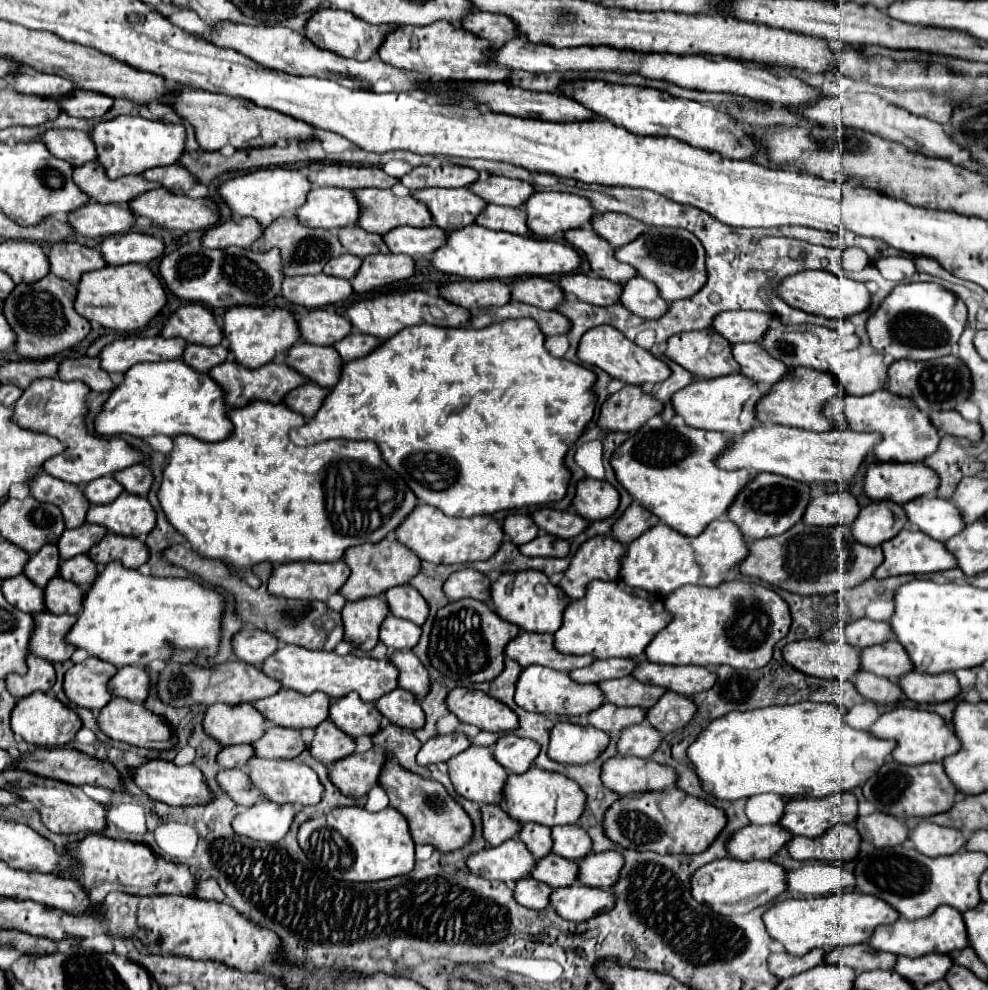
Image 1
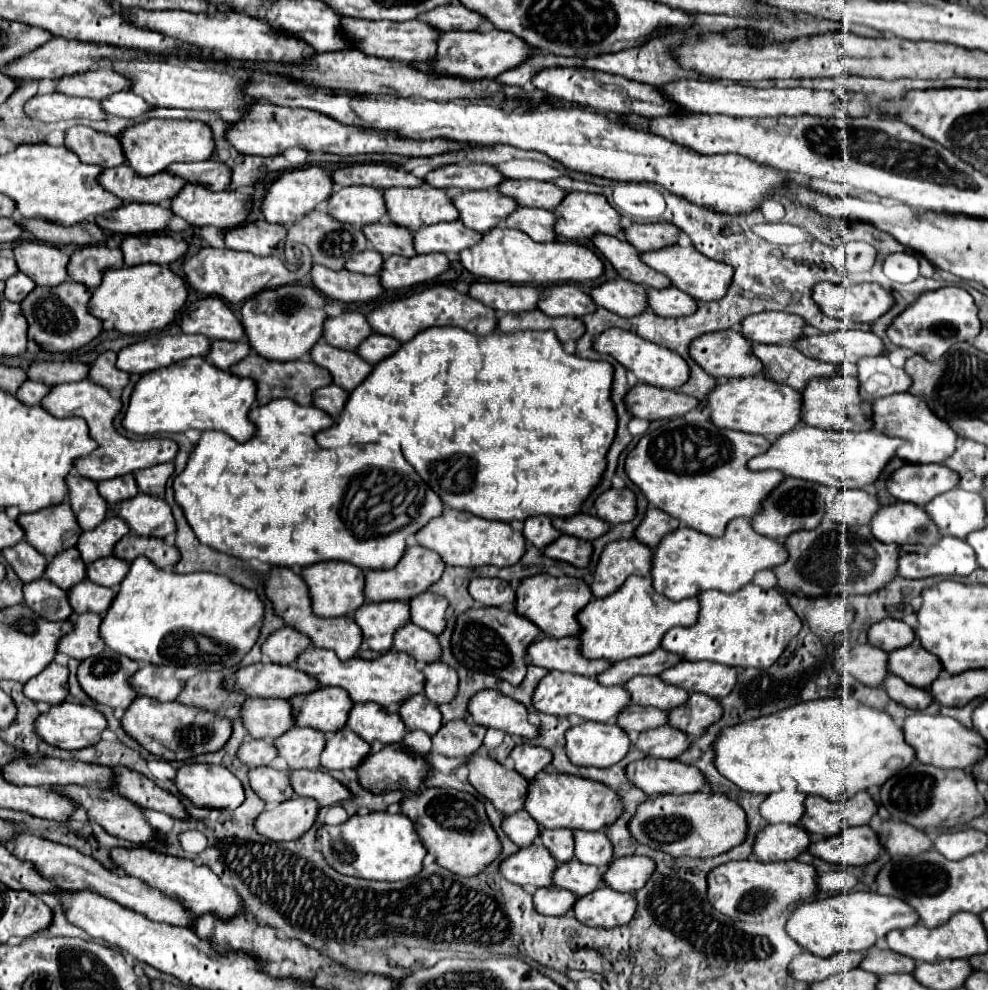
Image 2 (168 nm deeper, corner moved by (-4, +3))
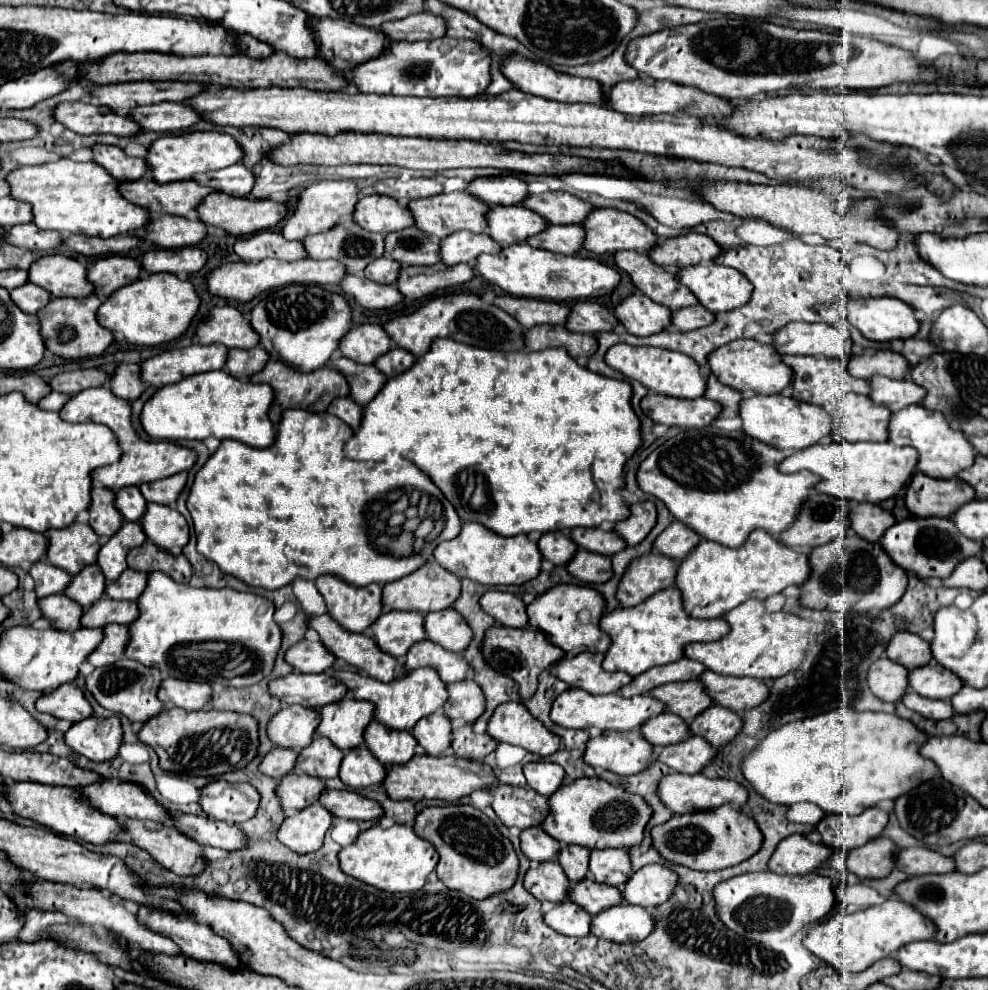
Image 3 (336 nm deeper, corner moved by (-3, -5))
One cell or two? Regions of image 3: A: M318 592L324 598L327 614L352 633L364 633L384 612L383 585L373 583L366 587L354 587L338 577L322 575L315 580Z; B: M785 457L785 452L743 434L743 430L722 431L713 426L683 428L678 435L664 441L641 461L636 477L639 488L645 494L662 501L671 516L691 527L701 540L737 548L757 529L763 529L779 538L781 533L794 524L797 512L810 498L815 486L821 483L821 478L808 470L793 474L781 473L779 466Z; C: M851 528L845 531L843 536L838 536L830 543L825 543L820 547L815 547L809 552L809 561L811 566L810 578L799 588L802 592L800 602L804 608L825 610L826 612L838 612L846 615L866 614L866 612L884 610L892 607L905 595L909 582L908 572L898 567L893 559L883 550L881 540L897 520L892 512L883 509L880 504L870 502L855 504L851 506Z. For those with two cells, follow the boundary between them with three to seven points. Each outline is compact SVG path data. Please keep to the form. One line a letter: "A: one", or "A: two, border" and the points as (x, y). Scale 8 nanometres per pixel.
A: one
B: one
C: two, border (850, 528), (866, 540), (880, 542)

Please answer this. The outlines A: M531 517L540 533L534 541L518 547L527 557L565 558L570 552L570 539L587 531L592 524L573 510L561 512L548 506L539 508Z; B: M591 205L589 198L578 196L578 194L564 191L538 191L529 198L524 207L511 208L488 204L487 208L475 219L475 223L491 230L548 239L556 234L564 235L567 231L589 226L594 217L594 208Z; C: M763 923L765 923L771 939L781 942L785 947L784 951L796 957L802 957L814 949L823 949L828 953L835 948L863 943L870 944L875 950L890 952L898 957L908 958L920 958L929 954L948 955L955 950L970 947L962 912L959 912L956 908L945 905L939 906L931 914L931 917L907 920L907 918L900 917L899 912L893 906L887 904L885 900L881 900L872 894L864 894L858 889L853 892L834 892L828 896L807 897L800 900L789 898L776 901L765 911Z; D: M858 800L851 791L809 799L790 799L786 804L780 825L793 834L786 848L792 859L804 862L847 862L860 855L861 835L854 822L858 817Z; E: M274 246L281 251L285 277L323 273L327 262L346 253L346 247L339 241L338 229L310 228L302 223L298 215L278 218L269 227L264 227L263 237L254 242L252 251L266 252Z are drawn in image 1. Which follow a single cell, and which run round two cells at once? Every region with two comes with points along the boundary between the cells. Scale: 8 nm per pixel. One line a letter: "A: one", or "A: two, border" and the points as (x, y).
A: two, border (540, 531), (542, 530), (569, 540)
B: two, border (524, 206), (526, 225), (530, 234)
C: two, border (899, 916), (890, 924), (880, 925), (872, 933), (868, 942)
D: two, border (853, 824), (838, 823), (816, 837), (807, 837), (805, 835), (793, 836)
E: one

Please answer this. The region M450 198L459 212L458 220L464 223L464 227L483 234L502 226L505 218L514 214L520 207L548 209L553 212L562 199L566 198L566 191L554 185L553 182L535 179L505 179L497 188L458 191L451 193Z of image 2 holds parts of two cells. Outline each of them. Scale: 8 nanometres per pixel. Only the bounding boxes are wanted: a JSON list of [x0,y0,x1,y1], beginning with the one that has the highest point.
[[496,179,566,212],[450,188,518,234]]

